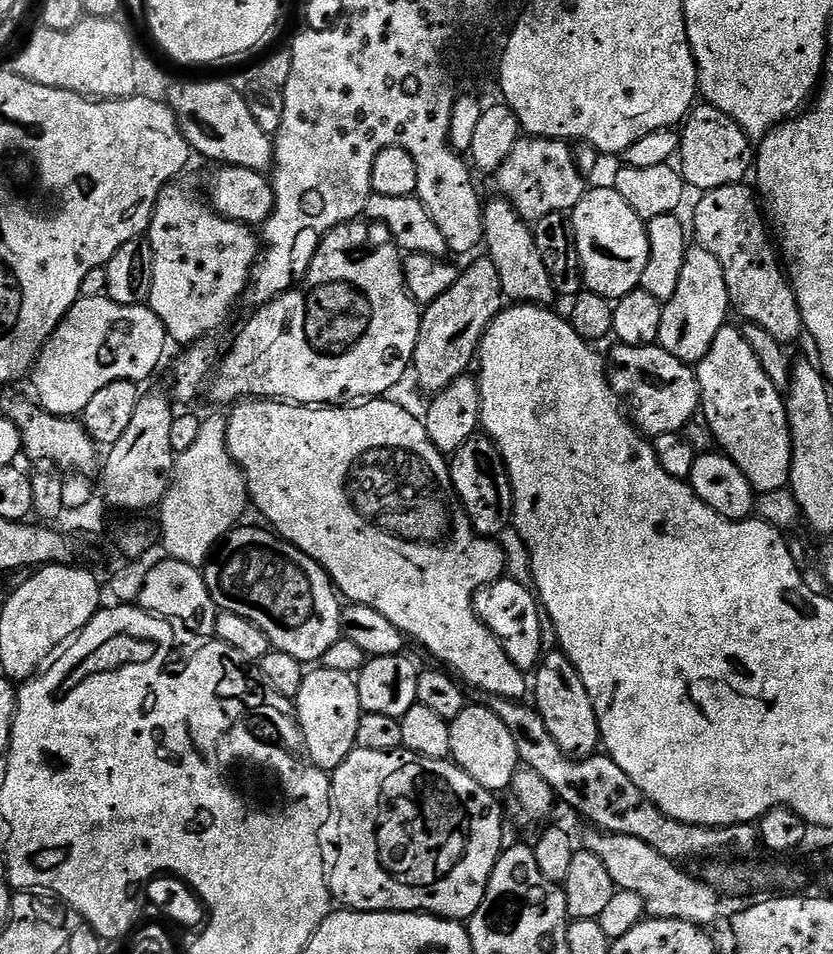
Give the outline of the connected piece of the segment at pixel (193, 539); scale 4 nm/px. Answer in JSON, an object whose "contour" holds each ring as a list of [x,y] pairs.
{"contour":[[[205,415],[190,450],[177,455],[174,479],[158,505],[160,540],[164,543],[163,555],[169,560],[186,562],[195,568],[207,564],[213,548],[243,521],[240,519],[244,511],[250,508],[248,484],[243,470],[232,460],[227,430],[223,415]]]}

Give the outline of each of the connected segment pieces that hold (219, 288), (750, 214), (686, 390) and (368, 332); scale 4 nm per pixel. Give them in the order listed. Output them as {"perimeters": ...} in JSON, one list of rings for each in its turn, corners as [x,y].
{"perimeters":[[[[173,182],[168,187],[163,188],[160,192],[158,202],[154,206],[152,211],[152,220],[148,224],[148,231],[146,238],[150,242],[152,247],[152,253],[154,254],[154,278],[150,282],[150,294],[146,301],[147,307],[152,309],[152,313],[162,322],[162,326],[168,331],[169,341],[180,343],[180,346],[187,346],[189,344],[195,344],[197,340],[203,340],[211,337],[211,332],[216,332],[228,319],[232,316],[232,311],[236,308],[236,303],[242,300],[242,297],[247,293],[248,286],[252,278],[252,267],[256,265],[256,260],[260,256],[260,250],[262,247],[261,241],[258,239],[251,227],[246,224],[239,224],[236,220],[227,220],[225,216],[220,215],[211,203],[199,200],[194,193],[188,188],[183,188],[180,182]]],[[[741,182],[722,186],[699,197],[700,201],[696,204],[696,236],[700,240],[697,241],[699,247],[710,250],[710,254],[714,254],[724,268],[728,303],[735,315],[737,312],[741,321],[762,326],[762,330],[774,334],[780,344],[791,346],[799,336],[805,335],[802,314],[798,310],[792,281],[788,279],[781,257],[770,239],[757,193],[746,185]]],[[[617,343],[616,349],[610,356],[610,367],[606,375],[612,384],[612,389],[620,397],[623,407],[633,424],[649,438],[655,438],[671,432],[683,433],[693,420],[697,419],[700,412],[700,387],[695,371],[689,365],[682,363],[674,354],[670,354],[665,348],[656,344],[646,346],[630,346]]],[[[359,219],[353,220],[351,224],[340,224],[336,228],[331,228],[329,232],[323,233],[321,240],[324,241],[317,246],[316,253],[313,254],[312,261],[308,264],[309,278],[320,281],[310,285],[309,288],[302,289],[301,292],[285,290],[275,300],[271,300],[270,303],[257,307],[253,311],[256,313],[245,322],[244,329],[237,334],[236,341],[232,344],[232,349],[225,356],[223,353],[218,367],[211,377],[210,389],[212,388],[214,403],[235,406],[253,398],[291,402],[301,406],[332,406],[337,402],[360,402],[365,398],[383,397],[384,392],[390,390],[403,376],[409,375],[412,368],[412,355],[420,333],[422,308],[408,292],[404,281],[402,253],[394,242],[390,230],[384,224],[373,224]]]]}

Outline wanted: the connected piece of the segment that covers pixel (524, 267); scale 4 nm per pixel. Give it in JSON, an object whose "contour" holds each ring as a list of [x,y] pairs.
{"contour":[[[495,199],[484,204],[483,247],[488,248],[487,259],[492,260],[498,270],[504,296],[518,304],[551,305],[554,293],[550,274],[546,274],[546,262],[542,262],[542,254],[538,254],[536,237],[529,221],[516,213],[509,200]]]}

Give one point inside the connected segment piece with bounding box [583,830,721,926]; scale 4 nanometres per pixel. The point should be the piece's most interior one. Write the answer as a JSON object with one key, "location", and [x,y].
{"location":[667,892]}

